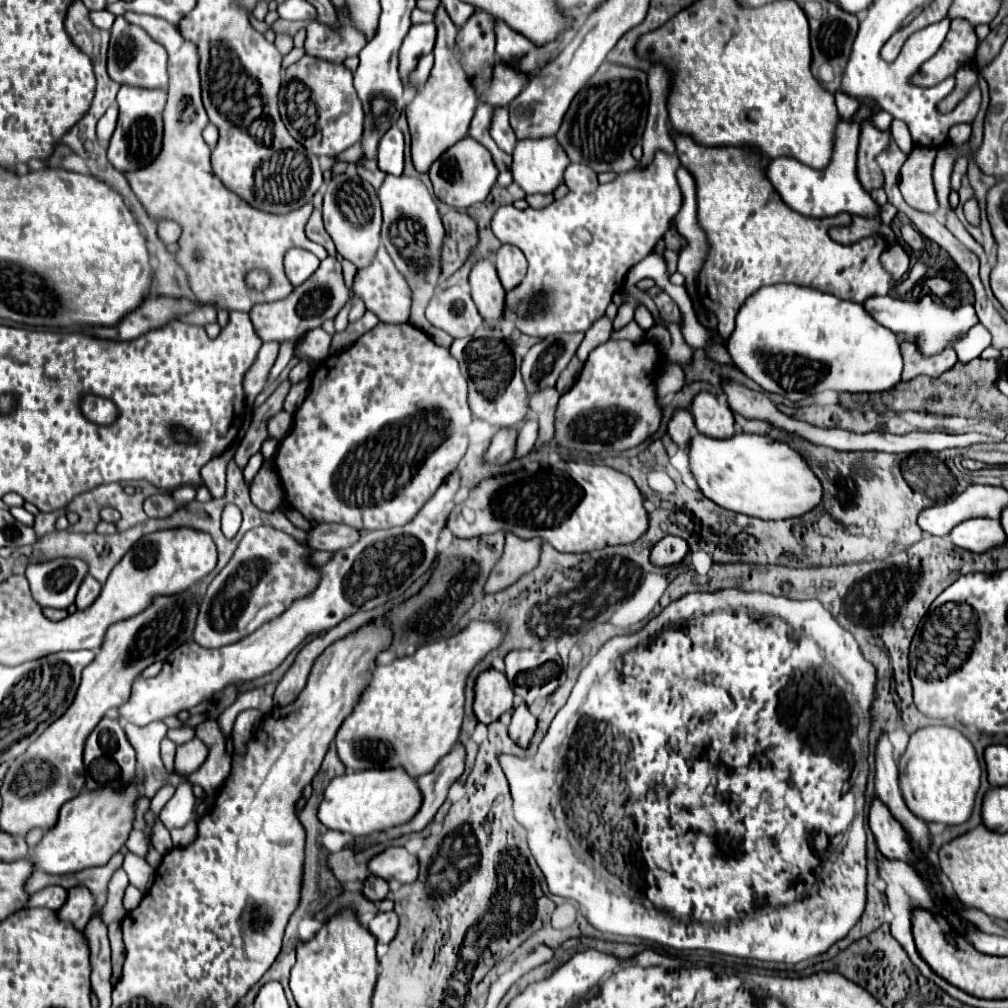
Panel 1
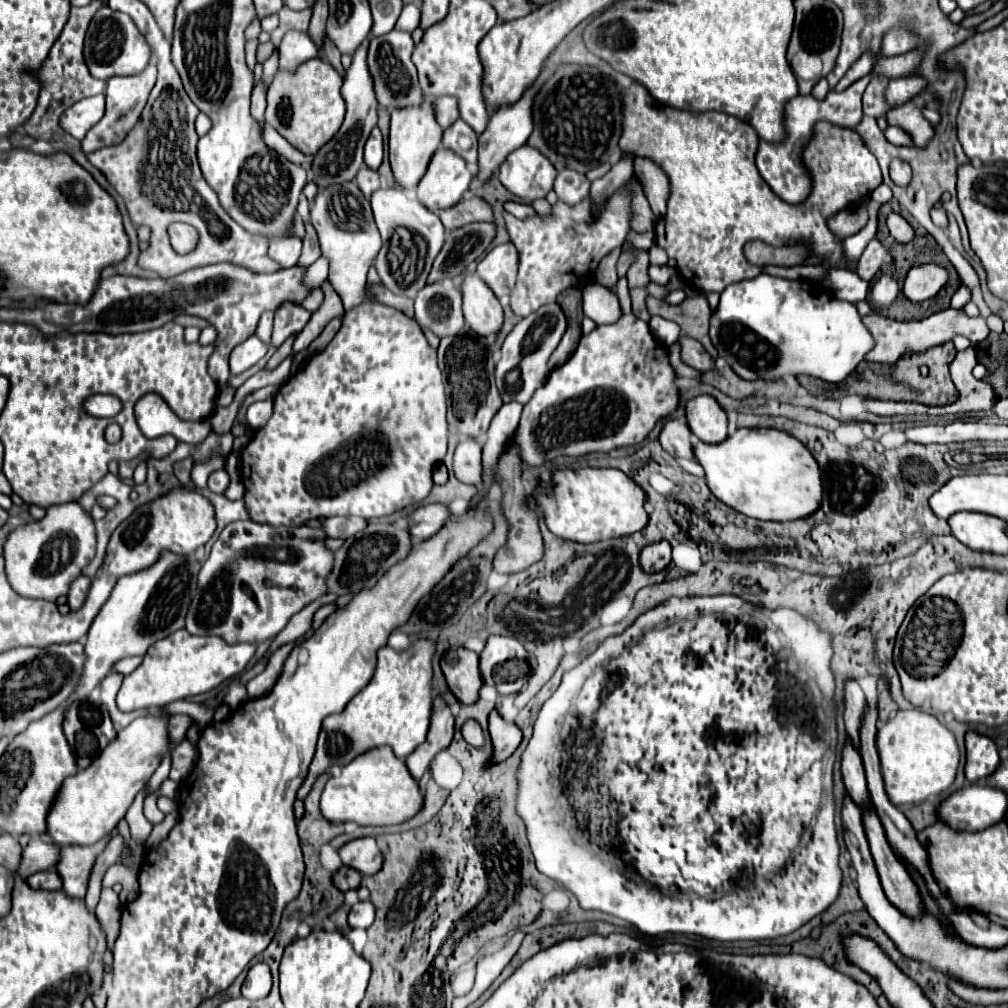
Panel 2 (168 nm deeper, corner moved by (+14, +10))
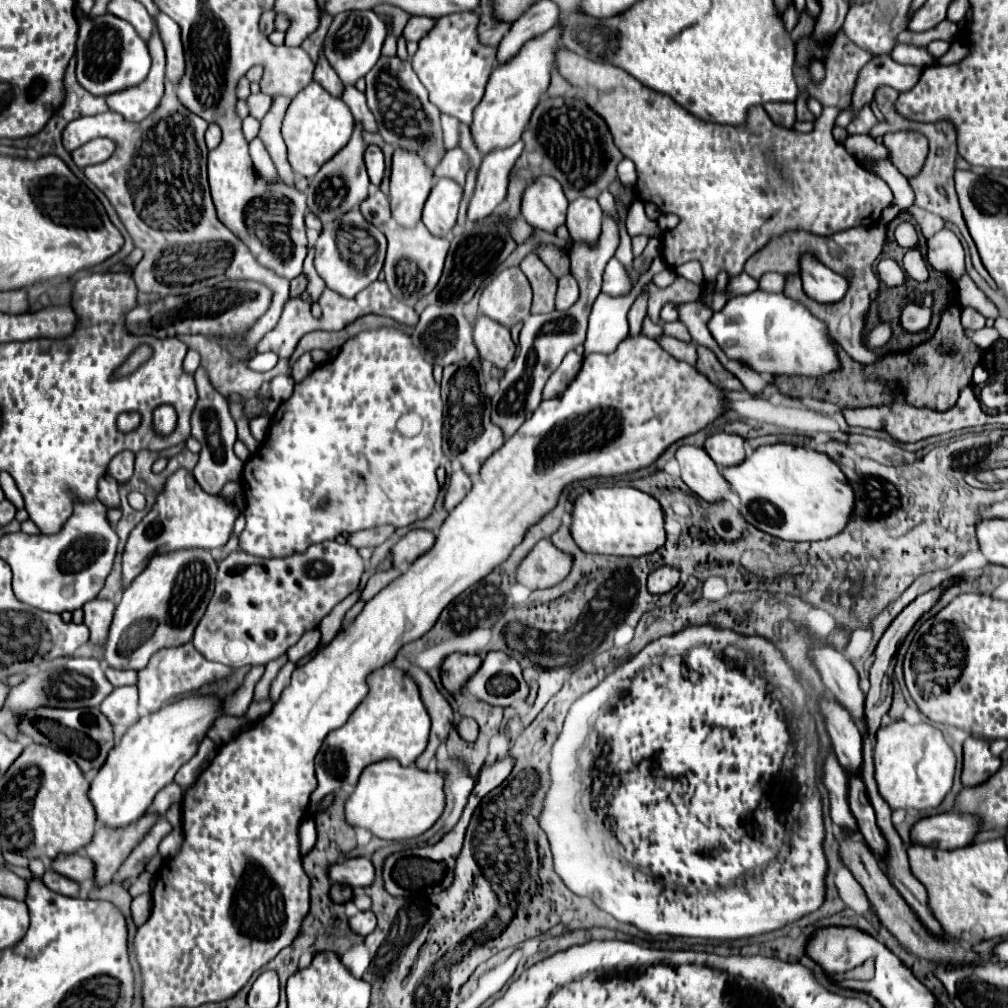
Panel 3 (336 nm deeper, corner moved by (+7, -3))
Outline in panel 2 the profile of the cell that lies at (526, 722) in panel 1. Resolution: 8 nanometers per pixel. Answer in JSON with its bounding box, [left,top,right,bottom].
[489,711,521,765]

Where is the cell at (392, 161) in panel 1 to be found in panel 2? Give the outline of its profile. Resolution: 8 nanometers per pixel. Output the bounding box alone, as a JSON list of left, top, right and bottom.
[365,127,383,169]

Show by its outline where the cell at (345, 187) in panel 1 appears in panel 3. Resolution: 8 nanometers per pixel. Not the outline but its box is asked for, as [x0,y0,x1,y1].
[314,208,386,298]

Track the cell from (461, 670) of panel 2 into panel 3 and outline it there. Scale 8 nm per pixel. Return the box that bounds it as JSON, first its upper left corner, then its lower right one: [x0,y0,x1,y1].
[442,654,482,696]

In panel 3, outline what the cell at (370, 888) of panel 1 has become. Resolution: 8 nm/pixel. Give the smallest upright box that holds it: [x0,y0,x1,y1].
[330,884,352,904]

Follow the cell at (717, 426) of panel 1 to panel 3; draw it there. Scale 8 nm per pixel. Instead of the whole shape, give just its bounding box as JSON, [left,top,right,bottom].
[704,432,746,468]

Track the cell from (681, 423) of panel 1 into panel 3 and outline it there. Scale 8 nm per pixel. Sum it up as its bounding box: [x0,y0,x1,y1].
[676,446,730,502]

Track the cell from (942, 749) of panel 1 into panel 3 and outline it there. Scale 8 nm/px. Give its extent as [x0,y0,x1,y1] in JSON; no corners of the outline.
[874,720,956,810]

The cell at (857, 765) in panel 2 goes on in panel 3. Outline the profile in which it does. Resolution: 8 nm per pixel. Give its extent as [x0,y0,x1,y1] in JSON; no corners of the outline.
[820,700,862,776]

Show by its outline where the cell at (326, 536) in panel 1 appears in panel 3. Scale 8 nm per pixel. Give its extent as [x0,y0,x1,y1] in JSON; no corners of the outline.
[348,526,396,548]

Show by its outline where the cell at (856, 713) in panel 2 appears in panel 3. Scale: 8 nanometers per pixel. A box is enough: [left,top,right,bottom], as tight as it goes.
[812,648,864,724]

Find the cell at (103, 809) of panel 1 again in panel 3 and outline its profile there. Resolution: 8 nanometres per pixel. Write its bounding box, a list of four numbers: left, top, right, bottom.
[88,696,220,828]

